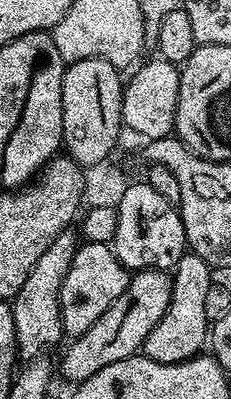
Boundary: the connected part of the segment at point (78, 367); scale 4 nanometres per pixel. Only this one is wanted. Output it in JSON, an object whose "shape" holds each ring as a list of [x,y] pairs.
{"shape":[[[141,269],[131,273],[131,282],[118,299],[113,299],[113,307],[109,307],[109,311],[105,311],[85,335],[70,342],[71,346],[63,357],[63,373],[71,383],[89,379],[89,375],[97,375],[101,367],[136,356],[142,350],[149,331],[157,327],[161,315],[165,315],[165,307],[169,307],[171,279],[172,274],[162,269]]]}

